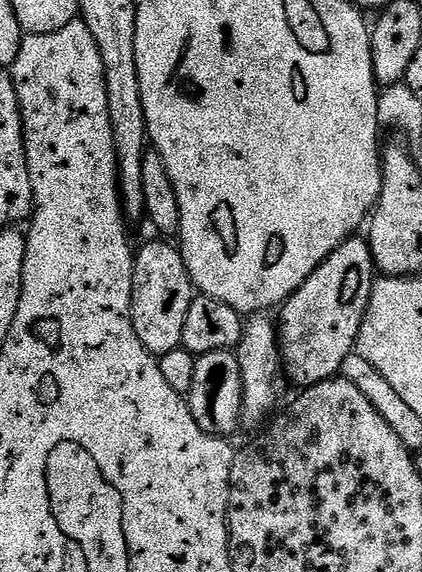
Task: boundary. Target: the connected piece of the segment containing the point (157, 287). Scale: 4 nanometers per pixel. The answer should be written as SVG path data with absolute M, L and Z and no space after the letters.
M171 240L148 241L135 250L136 270L132 280L132 322L138 339L153 357L165 357L170 351L181 348L182 329L186 327L186 314L194 296L192 276L179 248Z

